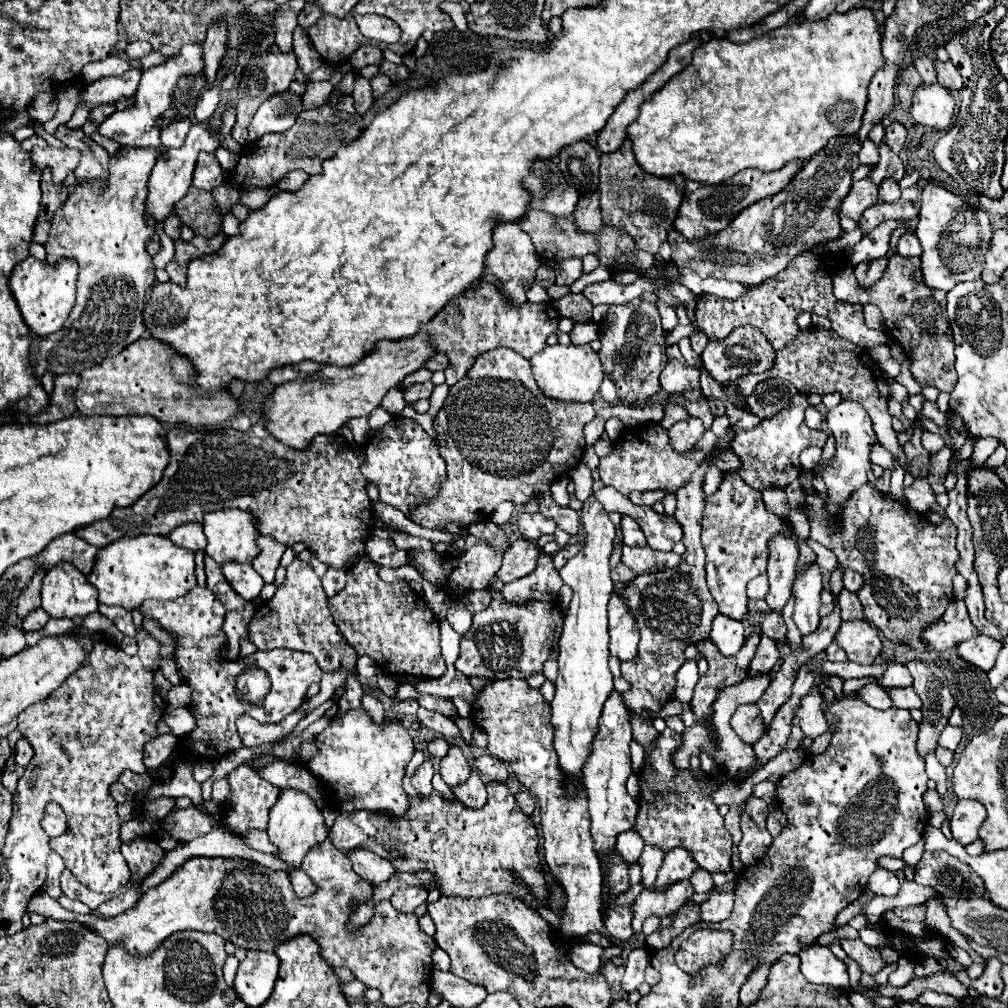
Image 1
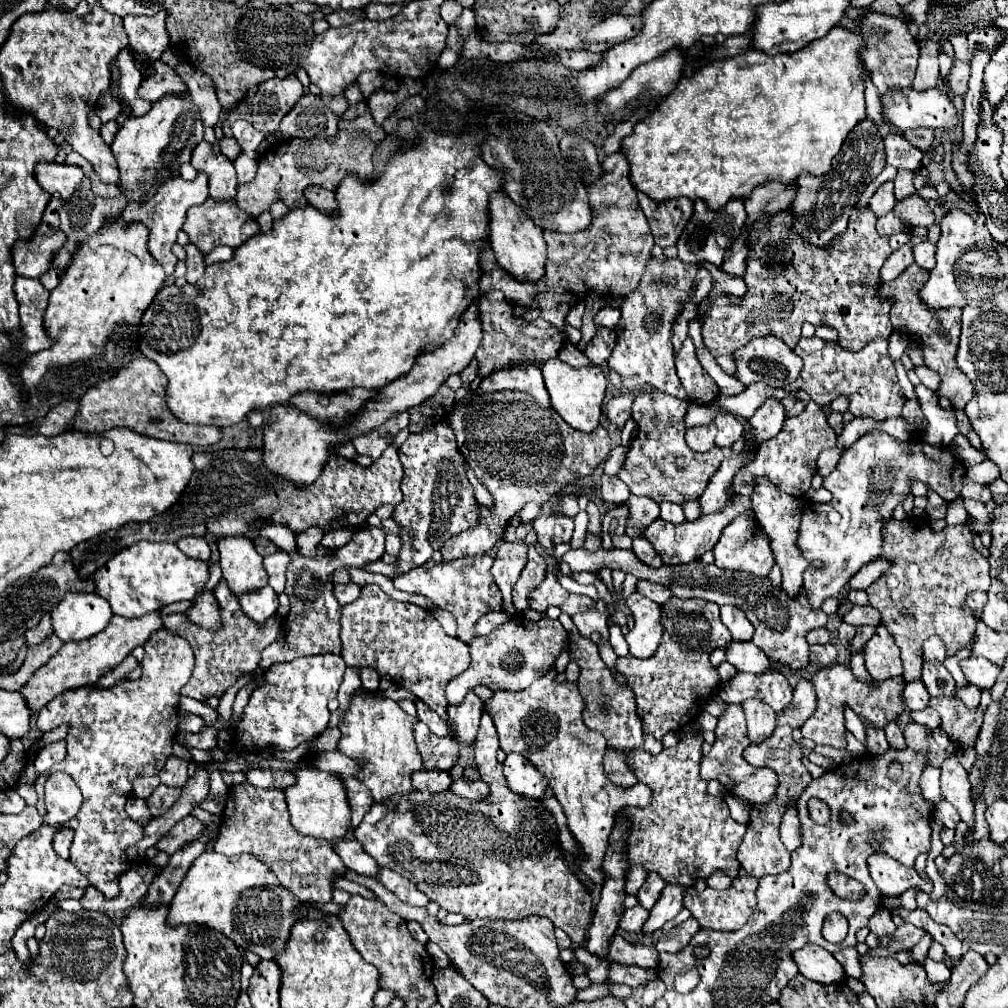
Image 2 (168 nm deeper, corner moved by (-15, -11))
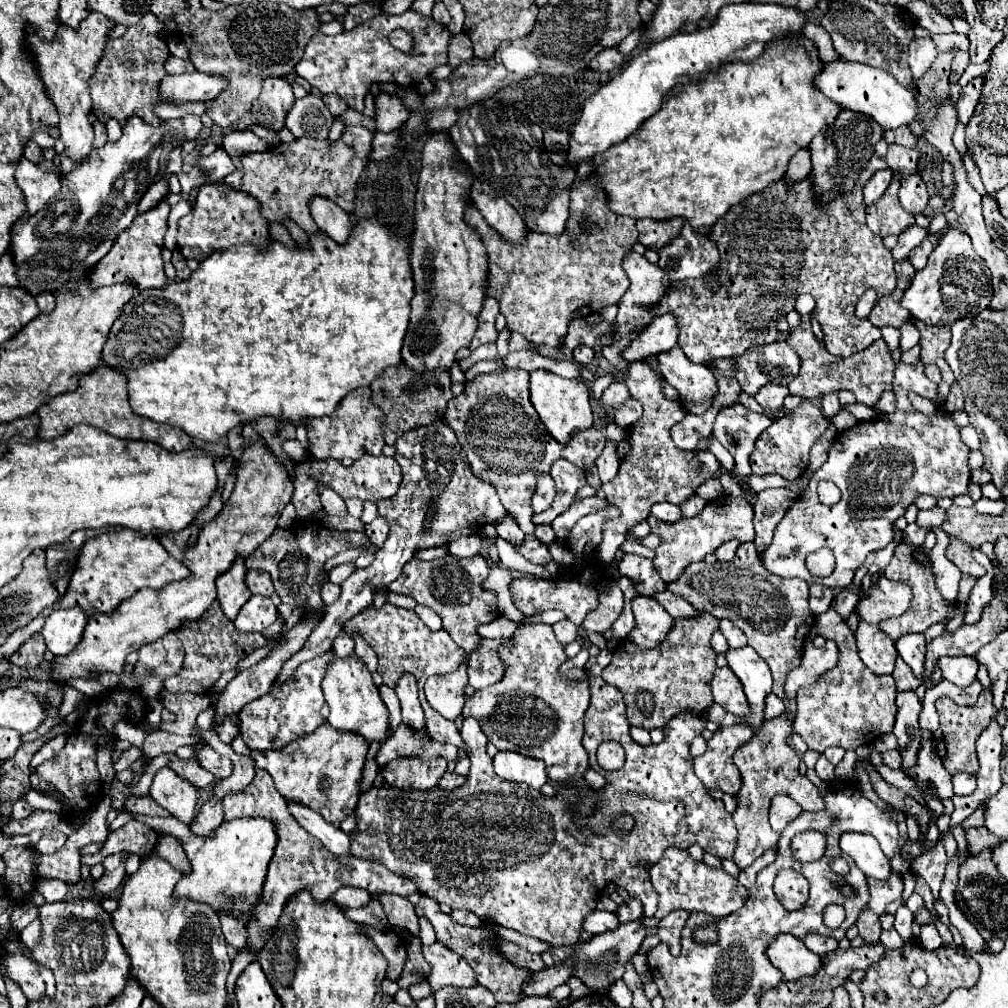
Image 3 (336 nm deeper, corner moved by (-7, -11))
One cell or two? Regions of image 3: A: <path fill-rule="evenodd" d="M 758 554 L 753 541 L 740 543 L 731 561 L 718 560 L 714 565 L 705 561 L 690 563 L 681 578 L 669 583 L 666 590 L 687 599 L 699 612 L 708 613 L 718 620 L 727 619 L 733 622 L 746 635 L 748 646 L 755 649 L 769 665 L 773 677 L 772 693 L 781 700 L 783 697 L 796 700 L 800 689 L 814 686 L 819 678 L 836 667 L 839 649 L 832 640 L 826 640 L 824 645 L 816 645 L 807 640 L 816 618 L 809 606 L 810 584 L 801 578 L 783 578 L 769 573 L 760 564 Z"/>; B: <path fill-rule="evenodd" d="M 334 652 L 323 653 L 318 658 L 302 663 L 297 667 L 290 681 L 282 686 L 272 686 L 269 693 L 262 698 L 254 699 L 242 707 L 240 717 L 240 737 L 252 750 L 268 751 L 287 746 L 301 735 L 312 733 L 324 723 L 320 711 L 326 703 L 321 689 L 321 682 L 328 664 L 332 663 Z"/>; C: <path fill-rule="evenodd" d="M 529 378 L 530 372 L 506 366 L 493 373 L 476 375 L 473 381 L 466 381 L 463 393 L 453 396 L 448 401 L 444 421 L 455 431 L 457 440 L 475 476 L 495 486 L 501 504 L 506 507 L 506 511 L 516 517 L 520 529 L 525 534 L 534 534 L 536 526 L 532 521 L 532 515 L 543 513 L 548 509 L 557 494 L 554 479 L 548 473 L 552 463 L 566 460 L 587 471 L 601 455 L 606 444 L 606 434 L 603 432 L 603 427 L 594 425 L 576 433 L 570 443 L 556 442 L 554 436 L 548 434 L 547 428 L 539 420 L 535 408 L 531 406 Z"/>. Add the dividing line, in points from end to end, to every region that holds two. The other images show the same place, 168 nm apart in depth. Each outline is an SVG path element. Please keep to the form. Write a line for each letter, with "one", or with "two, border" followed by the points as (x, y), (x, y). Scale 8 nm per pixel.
A: two, border (806, 639), (800, 655), (800, 662), (786, 676), (783, 683), (784, 696)
B: one
C: two, border (547, 473), (540, 473), (535, 480), (531, 496), (531, 508), (534, 513)

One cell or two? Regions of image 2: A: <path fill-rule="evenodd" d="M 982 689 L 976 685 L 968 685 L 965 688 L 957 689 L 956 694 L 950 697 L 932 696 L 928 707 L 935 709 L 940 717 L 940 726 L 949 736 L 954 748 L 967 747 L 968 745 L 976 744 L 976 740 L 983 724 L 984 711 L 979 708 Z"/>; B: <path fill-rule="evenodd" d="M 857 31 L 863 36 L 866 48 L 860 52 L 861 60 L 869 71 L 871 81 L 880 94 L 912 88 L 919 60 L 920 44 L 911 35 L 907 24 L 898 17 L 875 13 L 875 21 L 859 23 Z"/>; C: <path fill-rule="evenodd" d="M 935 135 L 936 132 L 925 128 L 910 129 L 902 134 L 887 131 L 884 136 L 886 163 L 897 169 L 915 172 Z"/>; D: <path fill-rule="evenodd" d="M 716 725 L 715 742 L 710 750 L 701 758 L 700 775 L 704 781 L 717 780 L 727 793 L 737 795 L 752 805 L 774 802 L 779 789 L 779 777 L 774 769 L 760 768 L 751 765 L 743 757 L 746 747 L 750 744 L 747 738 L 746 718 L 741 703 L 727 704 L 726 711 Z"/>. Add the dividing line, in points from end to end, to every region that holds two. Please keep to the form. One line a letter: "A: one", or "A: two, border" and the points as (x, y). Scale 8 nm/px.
A: two, border (955, 694), (968, 708), (978, 708)
B: one
C: two, border (903, 134), (903, 137), (923, 154)
D: one

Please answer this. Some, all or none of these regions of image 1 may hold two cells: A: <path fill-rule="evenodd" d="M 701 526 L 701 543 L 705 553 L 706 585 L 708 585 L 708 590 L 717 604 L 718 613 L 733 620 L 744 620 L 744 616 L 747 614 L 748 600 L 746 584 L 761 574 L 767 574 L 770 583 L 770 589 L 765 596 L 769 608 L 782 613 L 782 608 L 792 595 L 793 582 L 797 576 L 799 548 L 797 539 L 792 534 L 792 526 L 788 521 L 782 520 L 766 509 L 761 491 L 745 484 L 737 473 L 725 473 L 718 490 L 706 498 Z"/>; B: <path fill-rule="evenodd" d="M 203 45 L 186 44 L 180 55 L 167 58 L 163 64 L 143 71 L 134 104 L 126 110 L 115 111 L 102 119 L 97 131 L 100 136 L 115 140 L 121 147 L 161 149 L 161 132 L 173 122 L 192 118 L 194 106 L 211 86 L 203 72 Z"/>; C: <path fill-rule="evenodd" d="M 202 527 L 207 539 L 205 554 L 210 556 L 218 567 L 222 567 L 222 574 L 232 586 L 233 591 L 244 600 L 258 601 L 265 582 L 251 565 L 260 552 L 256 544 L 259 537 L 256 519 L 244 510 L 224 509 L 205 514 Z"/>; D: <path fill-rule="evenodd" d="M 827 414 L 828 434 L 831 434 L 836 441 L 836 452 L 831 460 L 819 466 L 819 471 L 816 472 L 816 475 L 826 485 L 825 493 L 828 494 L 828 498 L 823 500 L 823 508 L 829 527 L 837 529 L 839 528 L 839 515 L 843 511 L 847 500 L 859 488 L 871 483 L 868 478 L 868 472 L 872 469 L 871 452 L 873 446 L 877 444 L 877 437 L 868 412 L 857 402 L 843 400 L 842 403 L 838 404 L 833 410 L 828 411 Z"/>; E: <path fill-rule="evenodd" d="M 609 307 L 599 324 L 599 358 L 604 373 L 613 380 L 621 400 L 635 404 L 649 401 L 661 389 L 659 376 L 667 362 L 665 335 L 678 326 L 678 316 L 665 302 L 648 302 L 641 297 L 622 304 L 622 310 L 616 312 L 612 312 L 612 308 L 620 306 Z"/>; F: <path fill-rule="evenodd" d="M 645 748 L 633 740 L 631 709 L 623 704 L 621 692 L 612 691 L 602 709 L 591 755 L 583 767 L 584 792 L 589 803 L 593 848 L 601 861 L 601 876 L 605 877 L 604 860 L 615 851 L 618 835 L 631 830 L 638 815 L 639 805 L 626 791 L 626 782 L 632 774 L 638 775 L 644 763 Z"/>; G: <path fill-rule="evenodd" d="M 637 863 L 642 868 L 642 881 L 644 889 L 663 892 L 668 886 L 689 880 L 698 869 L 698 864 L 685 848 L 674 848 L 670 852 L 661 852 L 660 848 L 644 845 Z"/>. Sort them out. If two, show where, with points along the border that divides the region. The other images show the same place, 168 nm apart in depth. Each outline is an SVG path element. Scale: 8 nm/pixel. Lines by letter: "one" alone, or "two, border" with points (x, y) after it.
A: two, border (791, 532), (777, 532), (768, 541), (767, 573)
B: one
C: two, border (250, 564), (227, 561), (222, 567)
D: one
E: two, border (657, 303), (660, 324), (666, 331)
F: two, border (632, 738), (629, 743), (629, 750), (633, 773)
G: two, border (665, 853), (653, 882), (653, 887)

